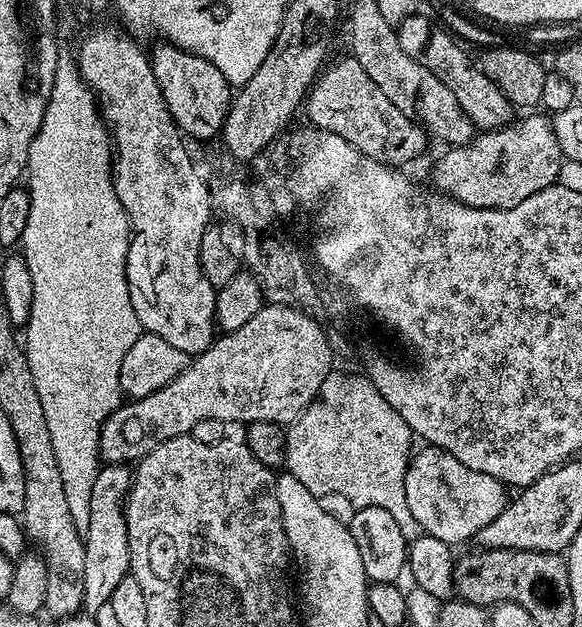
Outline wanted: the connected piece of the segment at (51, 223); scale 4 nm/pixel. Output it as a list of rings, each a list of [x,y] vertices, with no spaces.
[[[64,61],[57,68],[57,76],[53,84],[53,92],[49,96],[49,104],[45,108],[45,116],[41,120],[41,128],[33,140],[29,150],[29,163],[39,162],[39,190],[31,190],[31,207],[29,208],[29,224],[25,224],[21,253],[29,264],[29,276],[33,276],[33,308],[25,327],[25,353],[29,372],[33,372],[33,384],[37,388],[37,396],[41,396],[41,409],[45,412],[45,424],[49,424],[49,436],[53,439],[53,452],[57,456],[57,468],[61,468],[61,484],[65,484],[65,501],[69,504],[69,512],[73,515],[73,524],[77,524],[77,532],[84,536],[89,532],[89,500],[93,500],[93,480],[97,480],[101,469],[99,456],[99,434],[103,431],[103,422],[121,404],[119,389],[119,373],[121,360],[125,360],[125,352],[133,348],[139,338],[141,327],[133,312],[133,304],[127,287],[127,249],[131,243],[131,226],[127,223],[127,213],[115,191],[113,177],[113,139],[109,127],[103,120],[97,99],[91,93],[86,82],[79,77],[79,67],[74,61]]]

